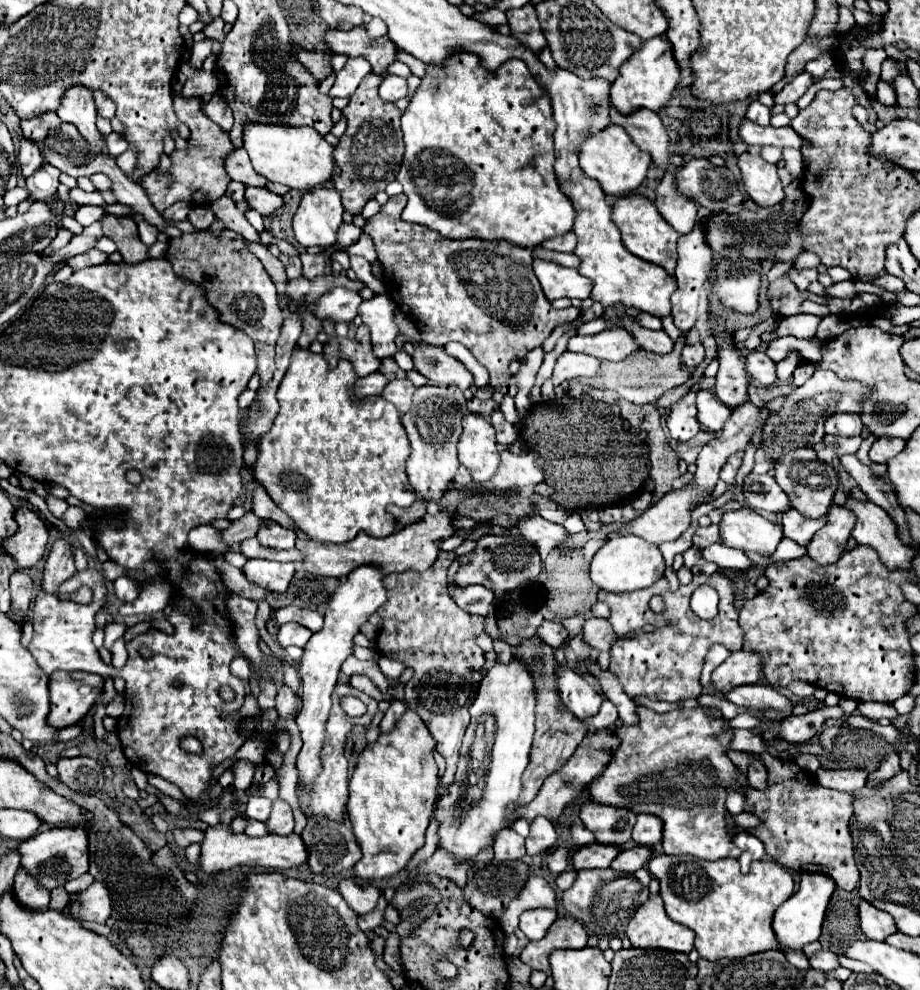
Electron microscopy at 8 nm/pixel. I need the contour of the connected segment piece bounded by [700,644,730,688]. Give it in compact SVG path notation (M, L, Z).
M714 644L714 646L708 650L706 660L704 660L704 668L702 668L702 678L700 678L700 682L702 682L704 688L710 688L710 674L712 674L712 670L714 670L716 666L720 666L720 664L728 658L728 654L730 654L730 652L728 652L722 644Z

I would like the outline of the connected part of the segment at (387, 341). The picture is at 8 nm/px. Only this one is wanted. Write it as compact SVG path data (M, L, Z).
M388 294L374 296L368 302L362 302L358 308L358 314L362 322L370 328L372 334L372 346L374 346L374 356L376 358L388 358L396 354L396 336L398 328L392 320L392 310L396 308L394 300Z

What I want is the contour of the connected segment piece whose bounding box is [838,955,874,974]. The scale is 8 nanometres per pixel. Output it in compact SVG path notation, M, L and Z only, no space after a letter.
M840 955L838 957L838 960L842 967L848 968L856 973L871 974L874 972L872 971L872 968L867 964L860 962L858 960L850 959L844 955Z

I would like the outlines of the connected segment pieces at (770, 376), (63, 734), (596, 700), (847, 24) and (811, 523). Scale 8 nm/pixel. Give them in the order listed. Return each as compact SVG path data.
M750 352L746 356L746 372L764 388L776 382L776 364L766 356L766 352Z
M75 724L68 728L58 730L56 739L60 742L66 742L72 739L75 739L81 733L82 727L80 724Z
M558 666L558 688L562 702L578 718L592 718L600 712L604 698L588 678L572 672L566 666Z
M840 6L840 20L838 20L836 32L844 34L846 30L850 32L854 26L856 26L856 20L854 20L854 16L852 16L852 10L850 10L850 8L846 8L846 6Z
M788 510L782 516L782 528L784 528L784 536L798 542L798 544L808 544L812 540L812 536L826 524L826 518L820 520L810 520L806 516L802 516L798 510Z

